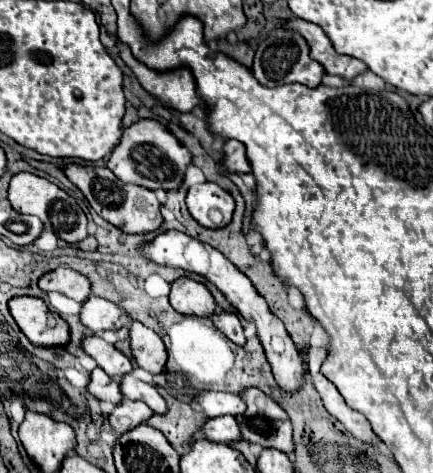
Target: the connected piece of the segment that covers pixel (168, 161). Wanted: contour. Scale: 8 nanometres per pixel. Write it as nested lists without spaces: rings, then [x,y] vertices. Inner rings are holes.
[[[138,120],[124,130],[120,144],[108,158],[108,168],[122,182],[140,184],[148,190],[178,190],[184,180],[186,168],[192,164],[188,148],[166,126],[156,120]]]

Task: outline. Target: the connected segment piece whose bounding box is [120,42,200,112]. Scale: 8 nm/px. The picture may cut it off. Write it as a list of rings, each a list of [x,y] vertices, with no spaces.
[[[120,42],[120,54],[122,60],[126,60],[126,64],[136,74],[142,88],[150,96],[154,96],[162,106],[168,106],[176,112],[190,112],[194,106],[200,104],[194,78],[186,68],[172,70],[172,72],[154,72],[144,64],[140,64],[138,60],[134,60],[130,48],[126,48],[126,44],[122,42]]]

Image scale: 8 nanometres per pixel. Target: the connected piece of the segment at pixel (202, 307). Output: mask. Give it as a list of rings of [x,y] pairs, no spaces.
[[[178,278],[172,282],[170,292],[170,304],[180,314],[190,316],[212,316],[216,302],[210,290],[192,278]]]

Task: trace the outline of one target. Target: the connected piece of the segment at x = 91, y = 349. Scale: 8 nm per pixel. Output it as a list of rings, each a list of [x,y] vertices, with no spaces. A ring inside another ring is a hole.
[[[90,336],[84,340],[84,350],[96,360],[96,364],[106,372],[110,374],[112,378],[120,380],[122,376],[126,376],[128,372],[132,372],[132,362],[112,344],[104,342],[102,338],[98,336]]]

